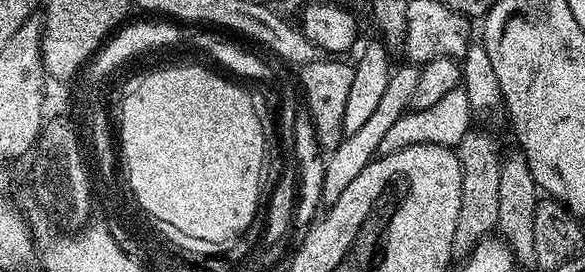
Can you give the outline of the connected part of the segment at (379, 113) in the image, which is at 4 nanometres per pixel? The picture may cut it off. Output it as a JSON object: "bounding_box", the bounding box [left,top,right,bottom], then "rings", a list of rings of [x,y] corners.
{"bounding_box":[319,64,420,208],"rings":[[[415,64],[402,65],[396,65],[392,69],[389,84],[385,84],[385,93],[381,95],[377,109],[369,115],[369,120],[365,120],[365,124],[357,132],[346,135],[343,142],[337,144],[337,148],[326,155],[323,163],[323,183],[319,193],[324,207],[330,208],[333,204],[337,204],[339,197],[345,193],[345,188],[349,188],[349,184],[353,184],[353,180],[357,180],[357,176],[361,176],[364,168],[379,154],[379,145],[385,132],[389,132],[391,125],[396,120],[401,120],[403,114],[408,113],[413,91],[417,88],[420,67]]]}

